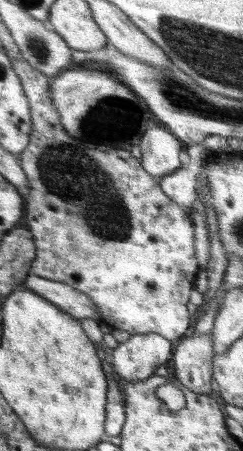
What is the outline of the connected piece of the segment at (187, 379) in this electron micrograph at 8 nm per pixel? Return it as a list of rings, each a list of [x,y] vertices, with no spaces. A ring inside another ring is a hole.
[[[194,331],[183,337],[174,351],[174,370],[176,380],[194,393],[215,395],[211,388],[213,379],[212,335],[194,335]]]

